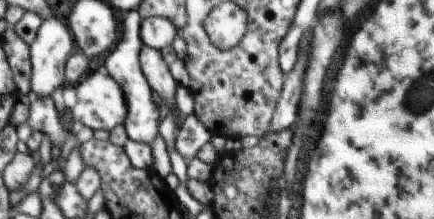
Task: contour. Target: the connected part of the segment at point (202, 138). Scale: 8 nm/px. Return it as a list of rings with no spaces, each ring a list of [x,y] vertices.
[[[192,113],[184,117],[184,122],[177,132],[175,146],[177,151],[189,163],[206,143],[210,143],[212,134],[203,122]]]

